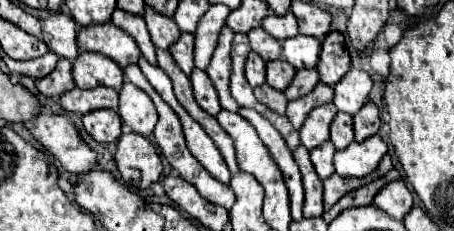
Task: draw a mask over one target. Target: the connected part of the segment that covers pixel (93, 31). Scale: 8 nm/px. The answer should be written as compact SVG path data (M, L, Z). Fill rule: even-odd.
M112 22L80 28L78 48L84 52L96 52L96 54L110 56L120 68L126 68L128 64L136 64L140 58L134 38L130 38L126 32L122 32Z

